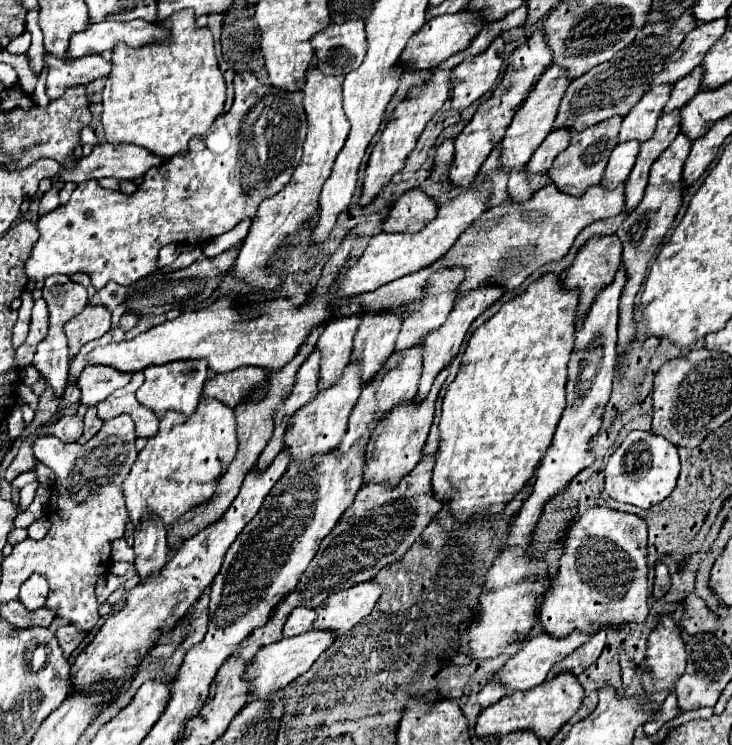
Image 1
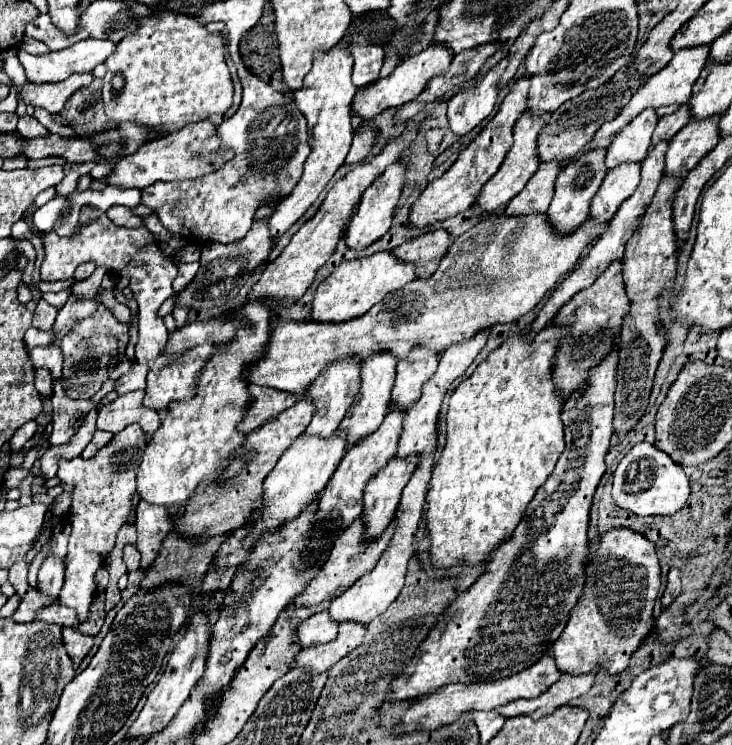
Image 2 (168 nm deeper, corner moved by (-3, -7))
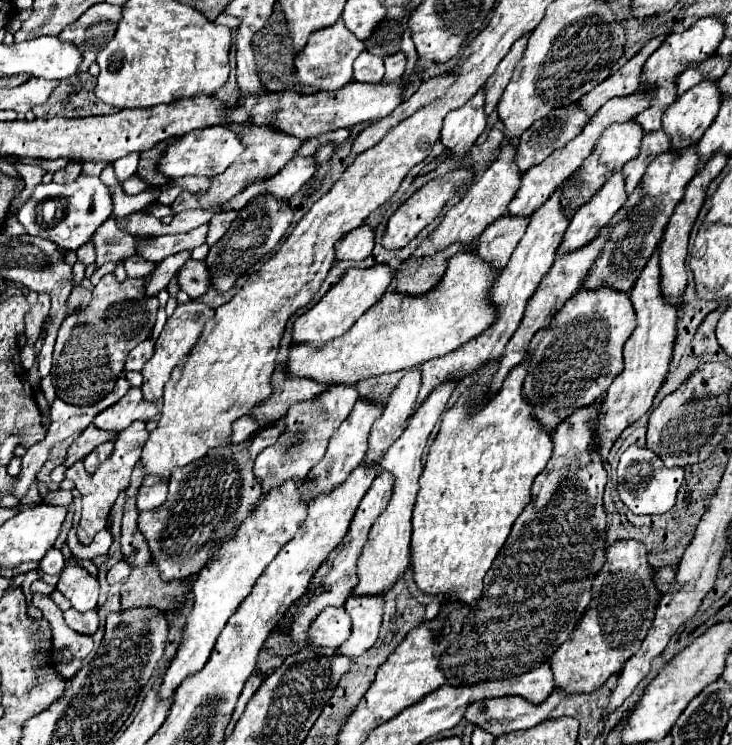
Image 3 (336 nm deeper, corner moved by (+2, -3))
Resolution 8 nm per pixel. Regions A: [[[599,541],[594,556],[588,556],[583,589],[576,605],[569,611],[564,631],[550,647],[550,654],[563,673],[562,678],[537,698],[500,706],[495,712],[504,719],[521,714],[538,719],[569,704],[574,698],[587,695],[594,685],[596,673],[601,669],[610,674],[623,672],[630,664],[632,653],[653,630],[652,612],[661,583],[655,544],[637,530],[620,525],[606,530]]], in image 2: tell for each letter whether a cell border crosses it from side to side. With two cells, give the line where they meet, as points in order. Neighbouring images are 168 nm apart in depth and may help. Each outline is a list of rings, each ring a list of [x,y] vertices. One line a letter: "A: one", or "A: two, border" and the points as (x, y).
A: two, border (599, 670), (594, 668), (586, 673), (563, 673)

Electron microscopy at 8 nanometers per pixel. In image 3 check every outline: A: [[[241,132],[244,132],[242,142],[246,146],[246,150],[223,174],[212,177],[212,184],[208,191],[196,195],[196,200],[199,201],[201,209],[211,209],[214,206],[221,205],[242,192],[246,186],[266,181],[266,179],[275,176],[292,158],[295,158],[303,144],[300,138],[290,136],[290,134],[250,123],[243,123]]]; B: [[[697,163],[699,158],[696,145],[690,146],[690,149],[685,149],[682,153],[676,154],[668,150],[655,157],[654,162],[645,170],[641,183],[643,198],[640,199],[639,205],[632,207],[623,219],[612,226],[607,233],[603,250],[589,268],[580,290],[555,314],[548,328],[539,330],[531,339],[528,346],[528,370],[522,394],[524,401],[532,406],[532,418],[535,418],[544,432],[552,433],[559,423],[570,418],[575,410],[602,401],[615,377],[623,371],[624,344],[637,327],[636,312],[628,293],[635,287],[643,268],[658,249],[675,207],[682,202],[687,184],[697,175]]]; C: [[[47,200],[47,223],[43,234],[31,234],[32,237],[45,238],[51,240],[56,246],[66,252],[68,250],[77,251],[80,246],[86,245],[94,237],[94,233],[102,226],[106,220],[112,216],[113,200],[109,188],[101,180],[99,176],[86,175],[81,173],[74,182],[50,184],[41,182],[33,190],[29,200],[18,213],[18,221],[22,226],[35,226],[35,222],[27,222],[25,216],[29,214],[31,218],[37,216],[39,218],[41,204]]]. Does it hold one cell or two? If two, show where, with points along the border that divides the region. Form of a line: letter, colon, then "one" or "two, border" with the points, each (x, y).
A: one
B: two, border (580, 289), (597, 289), (602, 285), (606, 285), (627, 294)
C: one

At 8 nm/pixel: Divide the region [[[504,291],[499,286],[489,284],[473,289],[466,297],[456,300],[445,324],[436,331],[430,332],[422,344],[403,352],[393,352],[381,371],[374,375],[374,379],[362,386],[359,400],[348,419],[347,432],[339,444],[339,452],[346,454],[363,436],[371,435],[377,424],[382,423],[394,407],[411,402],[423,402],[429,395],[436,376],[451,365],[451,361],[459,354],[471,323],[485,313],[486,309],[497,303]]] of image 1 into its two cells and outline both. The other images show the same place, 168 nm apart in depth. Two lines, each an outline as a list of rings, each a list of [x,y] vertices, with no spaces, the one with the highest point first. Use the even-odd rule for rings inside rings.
[[[483,285],[477,289],[470,291],[466,297],[458,299],[453,306],[453,310],[449,313],[445,324],[440,328],[437,328],[436,331],[429,333],[429,336],[424,339],[422,342],[423,345],[423,358],[422,358],[422,374],[418,383],[417,395],[414,398],[415,403],[421,403],[424,401],[431,386],[433,386],[436,376],[451,365],[451,361],[457,357],[459,350],[461,349],[461,344],[465,339],[465,334],[469,330],[471,323],[475,321],[479,315],[485,313],[486,309],[489,309],[494,303],[497,303],[499,299],[503,296],[505,290],[499,286],[493,285]]]
[[[422,344],[403,352],[393,352],[386,360],[381,371],[374,375],[374,379],[370,380],[369,384],[362,386],[359,400],[348,419],[347,432],[339,444],[338,450],[341,454],[350,451],[353,445],[358,443],[363,436],[371,435],[377,424],[382,423],[385,416],[394,410],[394,407],[414,402],[422,374],[422,358]]]

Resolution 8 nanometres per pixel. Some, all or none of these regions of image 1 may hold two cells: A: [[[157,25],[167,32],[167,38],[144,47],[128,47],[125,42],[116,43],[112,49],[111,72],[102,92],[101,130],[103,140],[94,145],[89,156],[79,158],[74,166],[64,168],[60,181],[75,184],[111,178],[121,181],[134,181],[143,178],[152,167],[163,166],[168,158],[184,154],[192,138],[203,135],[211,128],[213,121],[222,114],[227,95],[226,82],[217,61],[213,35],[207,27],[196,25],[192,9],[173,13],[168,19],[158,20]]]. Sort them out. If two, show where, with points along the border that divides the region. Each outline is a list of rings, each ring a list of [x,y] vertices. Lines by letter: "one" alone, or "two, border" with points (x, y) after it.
A: two, border (103, 139), (113, 145), (140, 145), (151, 153), (167, 158)

